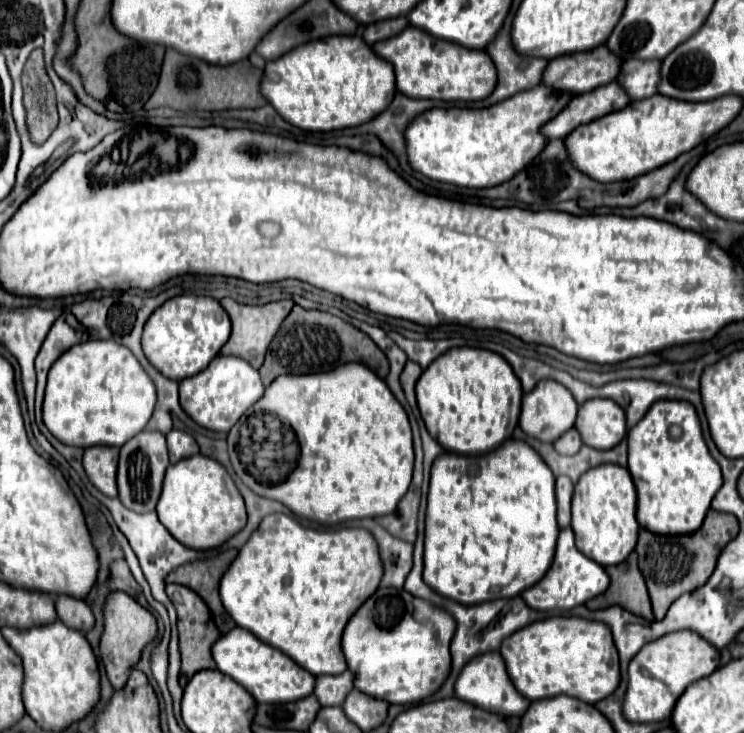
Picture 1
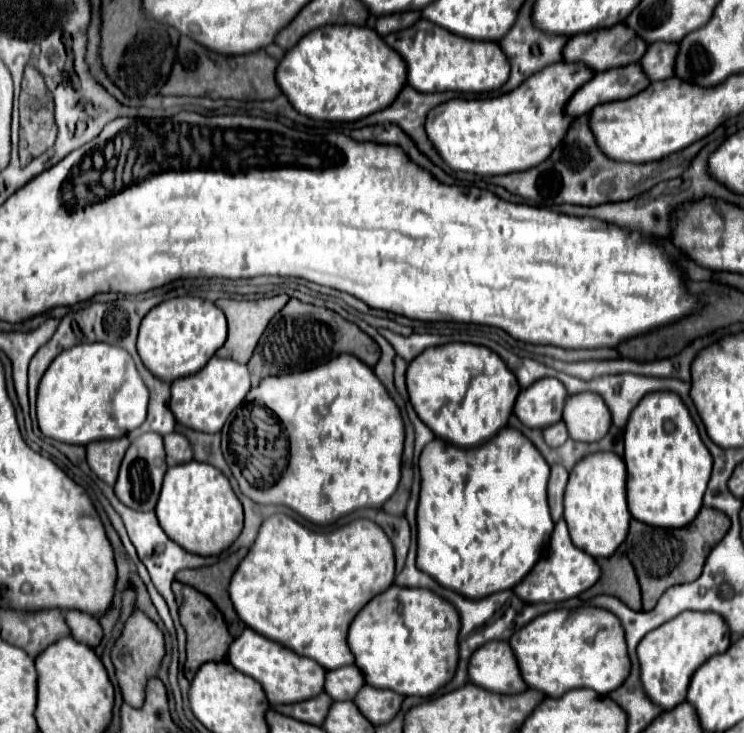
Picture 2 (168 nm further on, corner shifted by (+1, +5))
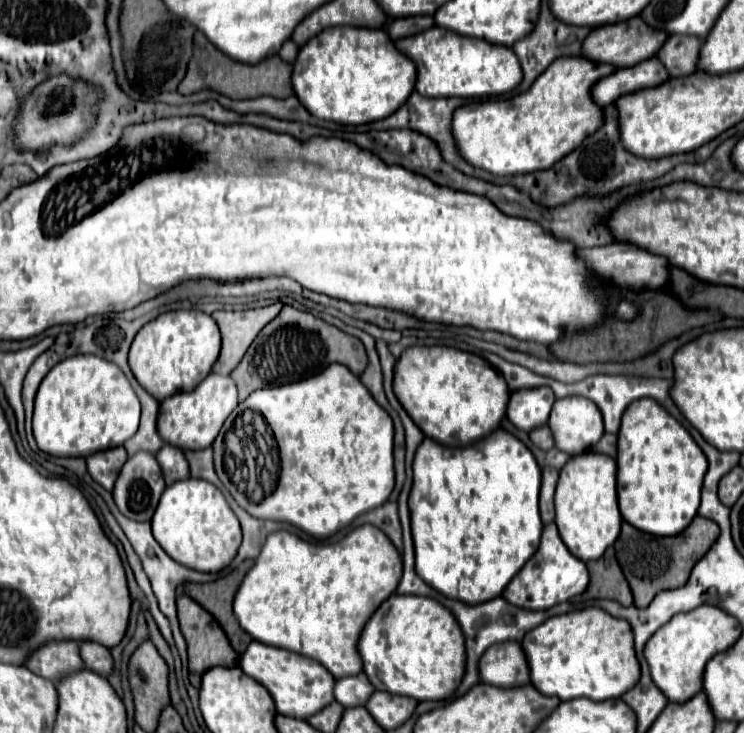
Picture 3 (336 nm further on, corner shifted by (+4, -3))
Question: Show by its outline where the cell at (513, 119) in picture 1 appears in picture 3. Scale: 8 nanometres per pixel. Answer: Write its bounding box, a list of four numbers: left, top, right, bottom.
[451,57,615,177]

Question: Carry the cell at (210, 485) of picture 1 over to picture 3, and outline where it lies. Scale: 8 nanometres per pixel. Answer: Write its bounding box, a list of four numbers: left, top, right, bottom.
[151,477,241,571]

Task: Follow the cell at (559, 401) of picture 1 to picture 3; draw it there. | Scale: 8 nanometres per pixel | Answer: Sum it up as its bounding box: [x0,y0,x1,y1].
[507,387,555,431]

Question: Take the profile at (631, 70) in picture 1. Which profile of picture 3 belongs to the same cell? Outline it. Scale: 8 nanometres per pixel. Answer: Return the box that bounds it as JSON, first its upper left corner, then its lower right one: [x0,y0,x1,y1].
[655,37,699,77]

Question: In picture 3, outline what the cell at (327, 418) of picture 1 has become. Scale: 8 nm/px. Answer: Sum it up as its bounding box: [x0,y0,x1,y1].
[221,363,395,539]

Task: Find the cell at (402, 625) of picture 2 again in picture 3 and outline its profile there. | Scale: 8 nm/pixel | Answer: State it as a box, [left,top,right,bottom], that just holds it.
[357,595,465,701]

